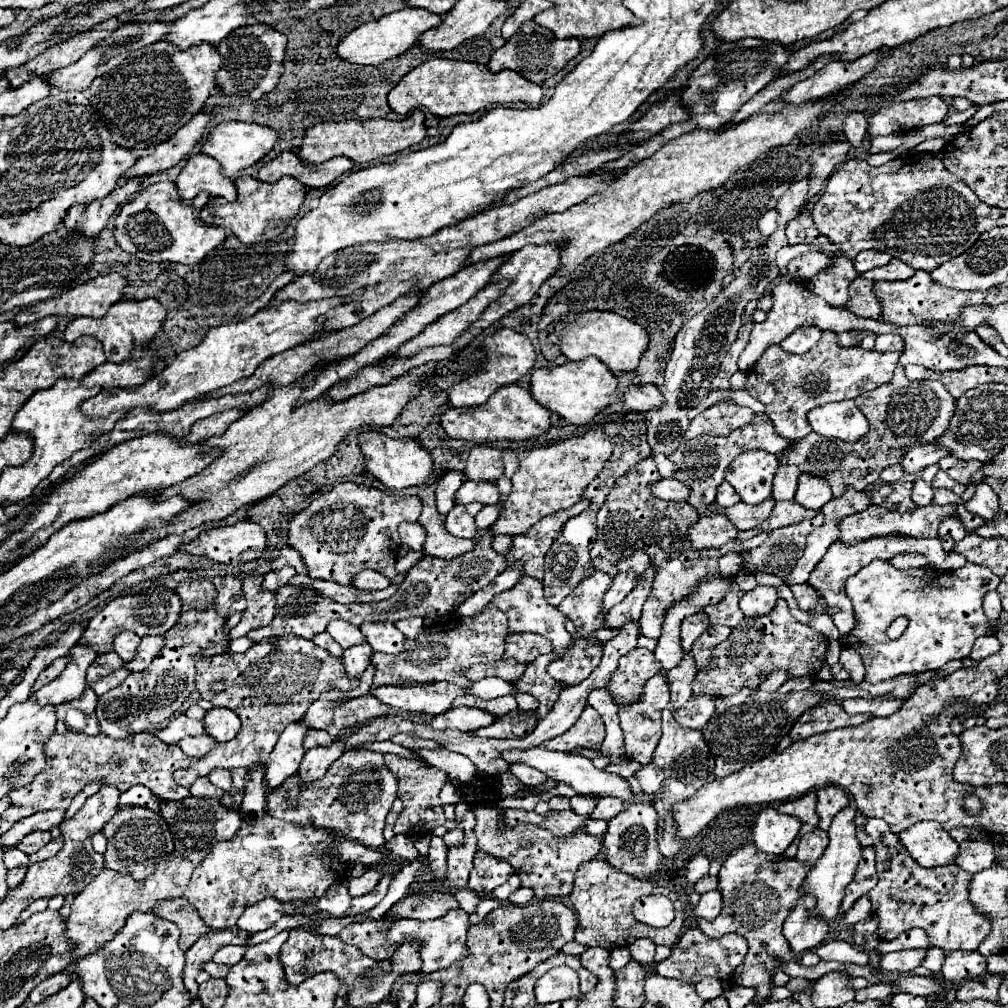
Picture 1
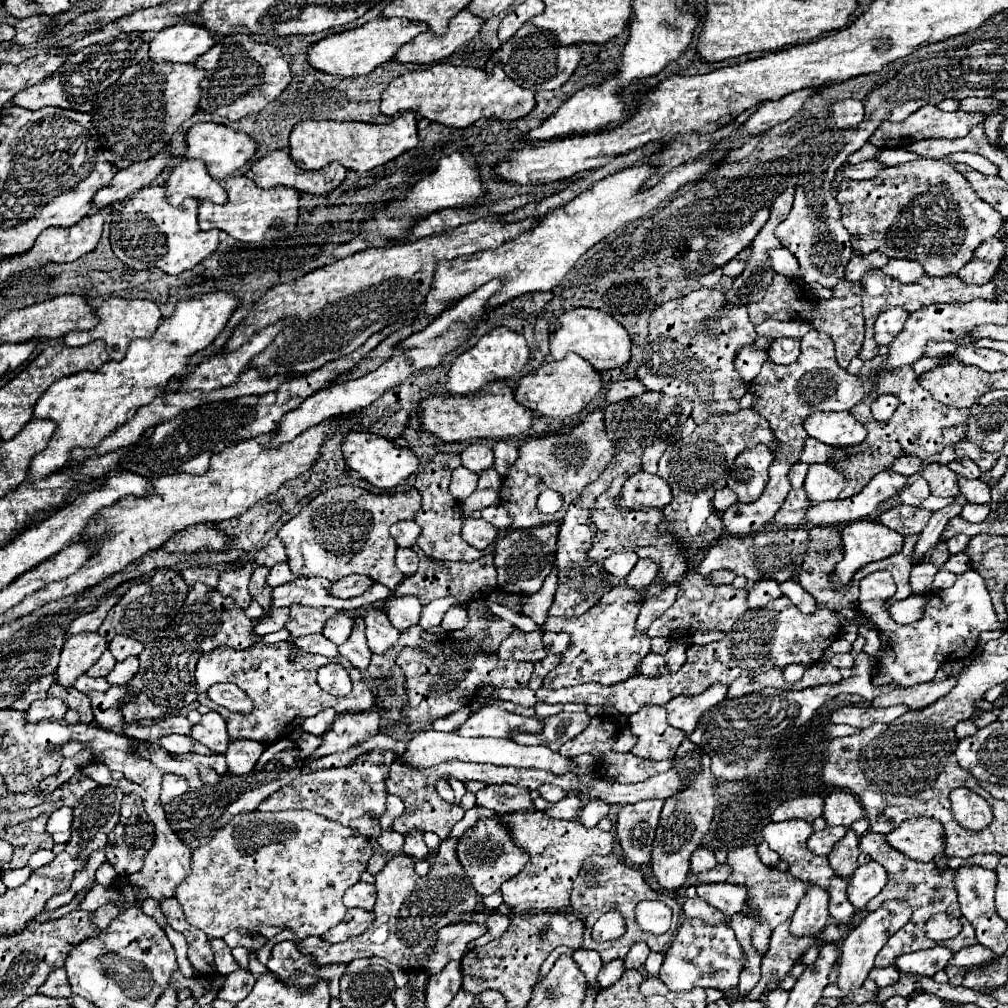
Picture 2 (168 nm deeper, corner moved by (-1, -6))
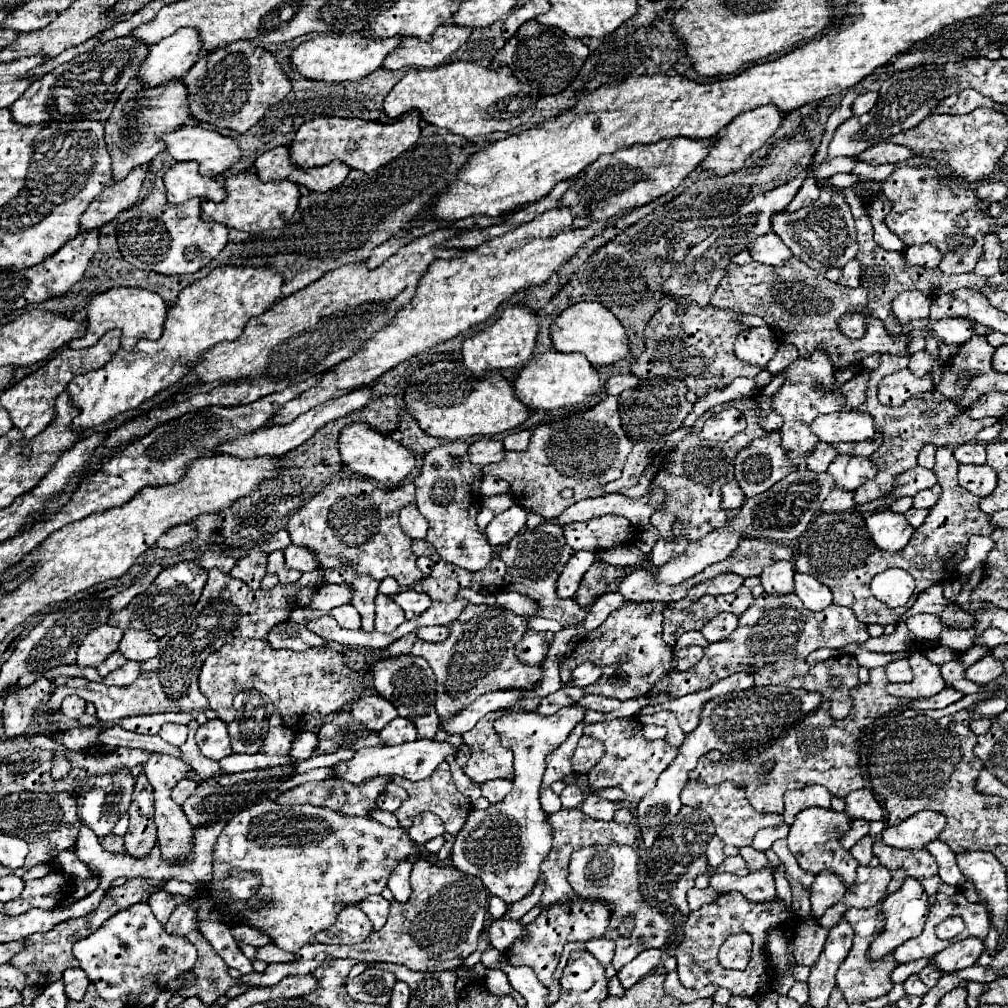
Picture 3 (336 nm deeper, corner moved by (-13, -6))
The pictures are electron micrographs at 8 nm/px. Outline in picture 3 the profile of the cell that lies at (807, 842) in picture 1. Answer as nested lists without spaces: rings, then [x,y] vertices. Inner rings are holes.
[[[854,819],[854,821],[850,823],[850,829],[838,839],[838,843],[840,843],[846,851],[850,851],[850,849],[854,847],[854,843],[856,843],[858,839],[862,839],[862,837],[868,833],[868,829],[870,829],[870,825],[868,825],[866,821]]]

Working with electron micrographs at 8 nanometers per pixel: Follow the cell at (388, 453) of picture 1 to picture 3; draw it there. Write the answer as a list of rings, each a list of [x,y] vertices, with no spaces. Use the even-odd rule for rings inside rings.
[[[348,425],[338,439],[338,449],[342,455],[342,461],[358,475],[364,477],[372,477],[374,481],[378,481],[384,487],[396,487],[400,485],[416,467],[416,457],[412,451],[408,451],[404,445],[400,445],[398,441],[394,441],[390,435],[382,435],[374,429],[368,429],[368,425]]]

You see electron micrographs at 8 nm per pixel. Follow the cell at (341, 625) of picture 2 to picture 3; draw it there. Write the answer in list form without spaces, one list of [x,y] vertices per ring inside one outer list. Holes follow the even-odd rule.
[[[350,603],[342,605],[342,607],[334,607],[334,611],[330,611],[330,615],[344,629],[360,629],[360,615],[358,615],[358,611]]]

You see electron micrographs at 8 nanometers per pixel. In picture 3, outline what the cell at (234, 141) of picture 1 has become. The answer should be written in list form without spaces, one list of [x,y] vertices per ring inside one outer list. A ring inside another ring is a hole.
[[[186,125],[174,133],[160,135],[160,139],[164,139],[168,153],[176,161],[198,161],[202,175],[210,177],[232,169],[242,155],[234,137],[220,135],[200,125]]]

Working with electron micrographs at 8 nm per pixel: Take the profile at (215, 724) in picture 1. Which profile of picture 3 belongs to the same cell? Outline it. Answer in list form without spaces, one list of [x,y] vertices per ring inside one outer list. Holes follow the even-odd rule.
[[[210,719],[196,731],[196,743],[202,751],[202,755],[220,761],[222,757],[228,757],[232,753],[230,747],[230,735],[228,735],[228,723],[222,719]]]

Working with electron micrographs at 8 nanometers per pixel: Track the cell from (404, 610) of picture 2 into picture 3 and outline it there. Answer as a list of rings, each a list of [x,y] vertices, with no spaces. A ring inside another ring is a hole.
[[[412,589],[408,591],[400,591],[396,597],[392,597],[394,603],[406,613],[406,619],[416,619],[418,615],[422,615],[430,605],[432,599],[426,593],[416,593]]]

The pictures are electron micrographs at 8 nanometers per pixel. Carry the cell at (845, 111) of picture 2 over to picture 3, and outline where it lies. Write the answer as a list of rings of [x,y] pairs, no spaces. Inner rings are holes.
[[[868,91],[868,93],[858,95],[856,101],[854,101],[854,105],[852,105],[854,115],[864,115],[864,113],[868,113],[868,111],[874,107],[876,99],[878,99],[878,93],[874,93],[874,91]]]

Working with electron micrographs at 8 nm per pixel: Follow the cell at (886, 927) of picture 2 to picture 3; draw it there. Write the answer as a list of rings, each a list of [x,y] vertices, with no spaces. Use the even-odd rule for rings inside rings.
[[[906,879],[906,883],[902,885],[900,891],[896,891],[894,895],[888,895],[882,903],[882,915],[884,915],[884,929],[872,939],[870,949],[868,949],[868,959],[870,961],[878,961],[882,957],[886,957],[890,951],[894,951],[894,947],[902,945],[904,941],[918,937],[924,929],[926,917],[928,917],[928,895],[924,891],[924,887],[914,881],[914,879]]]

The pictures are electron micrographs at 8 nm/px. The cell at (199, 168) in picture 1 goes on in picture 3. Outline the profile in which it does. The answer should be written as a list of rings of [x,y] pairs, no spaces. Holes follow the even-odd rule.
[[[182,161],[170,167],[164,175],[164,185],[166,185],[166,195],[168,203],[182,203],[192,197],[200,199],[210,199],[210,201],[224,201],[226,189],[212,177],[200,175],[198,163],[194,161]]]

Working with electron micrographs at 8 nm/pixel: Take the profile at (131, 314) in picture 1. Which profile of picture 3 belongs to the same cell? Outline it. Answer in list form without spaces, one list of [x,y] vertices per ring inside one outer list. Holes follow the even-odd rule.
[[[114,287],[106,293],[96,295],[90,301],[86,321],[88,321],[88,331],[82,339],[70,341],[72,349],[92,347],[98,343],[98,339],[104,333],[108,333],[112,329],[120,329],[122,331],[122,349],[130,351],[136,347],[136,343],[140,339],[158,339],[162,335],[164,321],[166,321],[166,303],[162,301],[162,297],[158,293],[152,293],[152,291],[144,291],[144,289],[136,289],[136,287]]]

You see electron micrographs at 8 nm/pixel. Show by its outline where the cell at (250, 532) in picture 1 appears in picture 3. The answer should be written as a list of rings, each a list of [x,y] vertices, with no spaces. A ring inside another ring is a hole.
[[[186,523],[182,527],[172,527],[170,531],[166,531],[166,535],[162,535],[162,539],[158,539],[158,547],[160,549],[176,549],[182,545],[188,545],[196,539],[198,531],[192,523]]]

